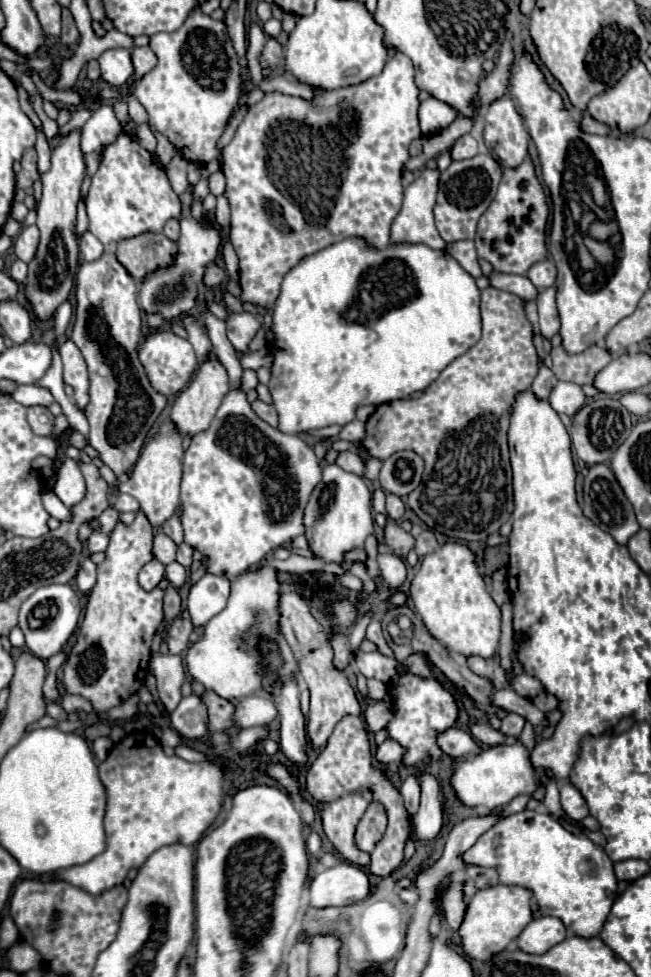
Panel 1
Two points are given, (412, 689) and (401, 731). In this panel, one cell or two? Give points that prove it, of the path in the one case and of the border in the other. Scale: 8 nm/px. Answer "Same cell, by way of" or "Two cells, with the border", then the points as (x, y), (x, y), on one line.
Same cell, by way of (419, 713), (401, 728)

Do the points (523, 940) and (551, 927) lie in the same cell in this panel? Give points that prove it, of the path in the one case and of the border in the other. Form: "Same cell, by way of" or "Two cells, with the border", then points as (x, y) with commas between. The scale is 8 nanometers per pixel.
Same cell, by way of (537, 928)

